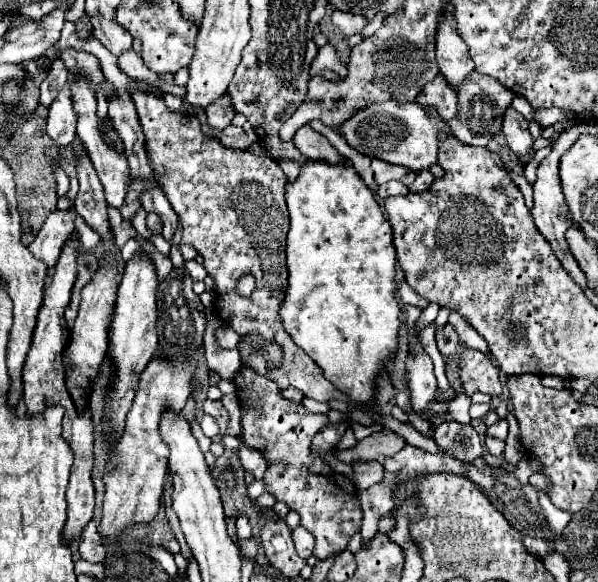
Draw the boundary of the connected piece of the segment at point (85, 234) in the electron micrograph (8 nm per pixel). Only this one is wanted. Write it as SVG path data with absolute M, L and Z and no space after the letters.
M76 214L75 218L75 228L79 234L83 249L95 251L95 247L97 247L100 242L100 237L91 227L87 227L83 218L78 214Z

